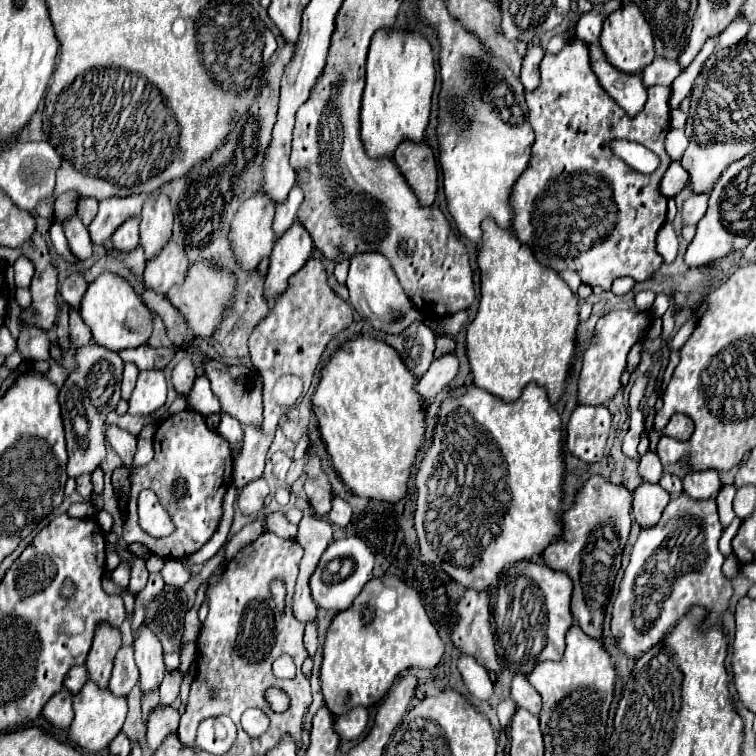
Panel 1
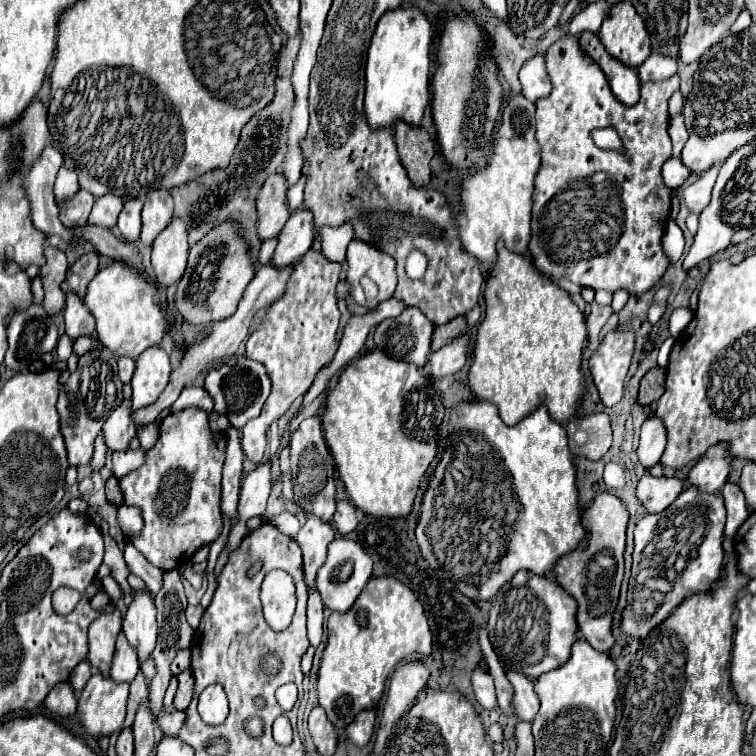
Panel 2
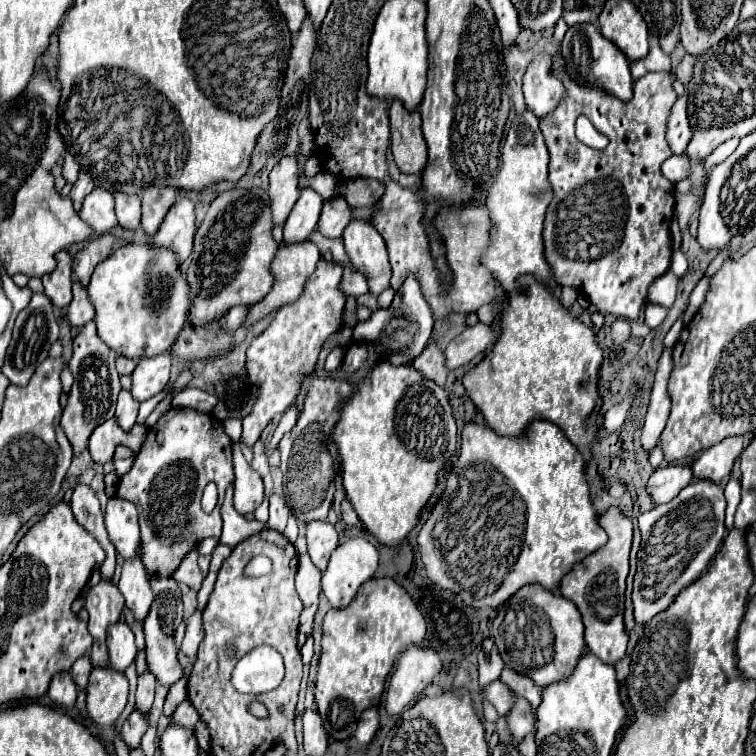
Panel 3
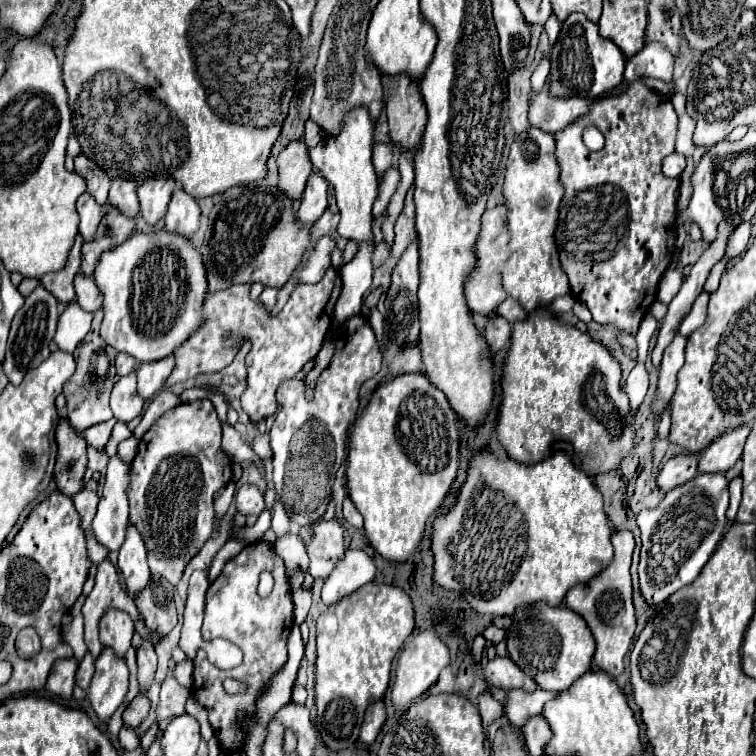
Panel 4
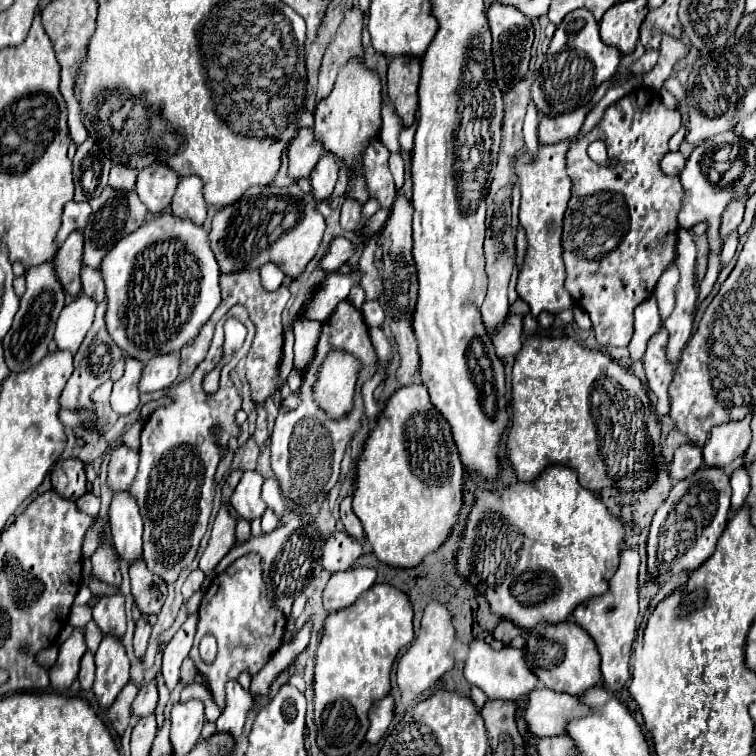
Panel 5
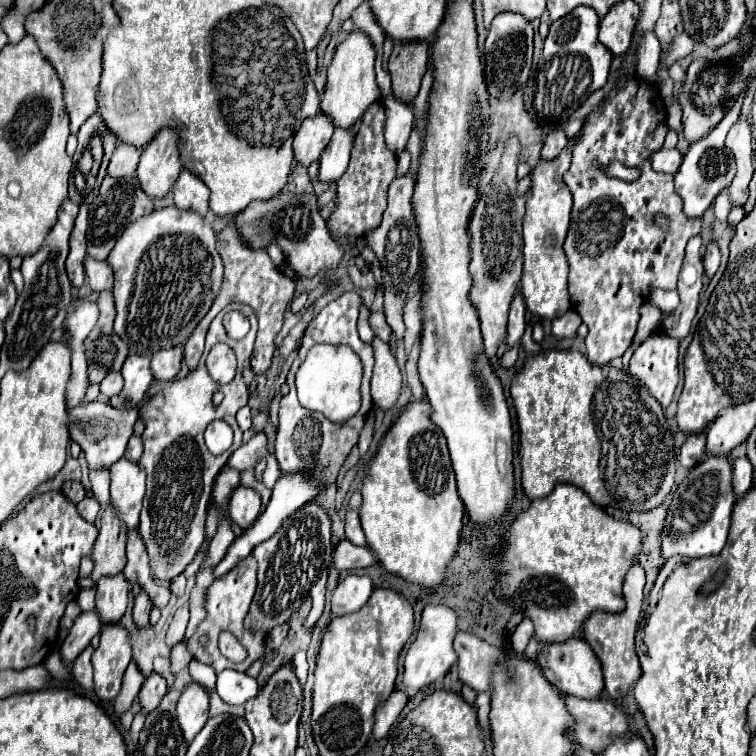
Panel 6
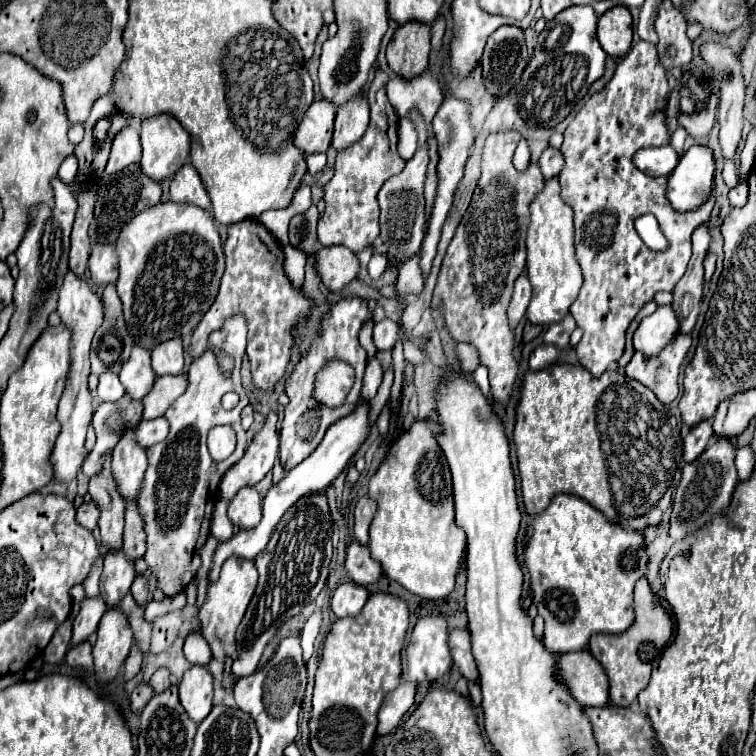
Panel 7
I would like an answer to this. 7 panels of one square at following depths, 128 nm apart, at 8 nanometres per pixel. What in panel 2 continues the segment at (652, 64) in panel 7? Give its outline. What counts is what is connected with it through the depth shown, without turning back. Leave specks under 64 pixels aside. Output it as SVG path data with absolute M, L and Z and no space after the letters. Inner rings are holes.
M578 36L554 42L546 52L546 70L552 82L552 92L536 100L536 140L540 144L540 168L534 178L532 194L532 234L528 252L534 266L554 282L568 278L592 290L626 288L630 294L644 294L656 286L668 260L662 252L662 234L670 214L670 190L662 182L662 164L672 156L668 136L668 100L678 90L678 76L662 82L642 84L642 98L634 106L624 106L612 96L604 72L580 48ZM612 126L620 134L626 154L596 148L590 132Z

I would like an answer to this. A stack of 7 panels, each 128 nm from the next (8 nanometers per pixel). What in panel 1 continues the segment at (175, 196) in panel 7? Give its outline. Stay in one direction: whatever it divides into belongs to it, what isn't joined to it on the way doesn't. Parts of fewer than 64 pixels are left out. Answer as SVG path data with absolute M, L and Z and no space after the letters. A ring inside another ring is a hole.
M168 242L168 248L164 248L156 260L150 260L146 264L144 286L164 296L172 286L184 284L186 270L188 260L184 250L176 242Z

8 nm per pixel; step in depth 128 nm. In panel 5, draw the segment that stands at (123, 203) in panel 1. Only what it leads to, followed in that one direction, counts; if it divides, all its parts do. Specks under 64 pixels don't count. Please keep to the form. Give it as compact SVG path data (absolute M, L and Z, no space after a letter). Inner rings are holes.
M84 200L84 202L68 202L64 206L64 214L62 214L62 228L58 232L58 246L68 238L70 232L74 230L84 230L86 224L88 224L88 218L90 218L90 204Z

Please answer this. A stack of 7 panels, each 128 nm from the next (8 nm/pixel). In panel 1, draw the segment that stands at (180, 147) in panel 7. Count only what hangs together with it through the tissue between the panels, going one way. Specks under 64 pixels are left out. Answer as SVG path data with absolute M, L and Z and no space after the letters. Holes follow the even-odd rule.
M158 192L148 194L146 202L144 202L144 208L142 208L142 220L140 220L140 246L144 248L146 260L156 258L160 254L160 250L170 242L172 222L174 222L174 216L172 216L172 206L170 206L168 196L158 194Z

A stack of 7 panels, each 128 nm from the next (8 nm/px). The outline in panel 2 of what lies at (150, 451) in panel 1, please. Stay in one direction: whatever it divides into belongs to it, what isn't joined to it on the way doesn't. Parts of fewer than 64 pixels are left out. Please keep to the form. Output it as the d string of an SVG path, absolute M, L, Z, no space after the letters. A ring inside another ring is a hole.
M136 448L136 450L124 450L124 452L116 452L114 454L114 476L122 478L128 472L140 468L146 460L146 450L144 448Z

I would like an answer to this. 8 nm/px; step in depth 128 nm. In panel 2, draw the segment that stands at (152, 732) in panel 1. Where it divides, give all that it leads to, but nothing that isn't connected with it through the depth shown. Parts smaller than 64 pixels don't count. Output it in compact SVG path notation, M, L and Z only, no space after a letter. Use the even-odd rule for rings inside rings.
M176 570L166 572L166 576L164 576L164 588L154 596L154 602L156 602L156 610L158 610L158 616L156 616L156 618L158 618L158 644L156 644L156 648L154 648L152 658L154 658L154 662L156 662L158 674L155 674L149 686L148 706L150 706L150 710L152 710L154 718L156 718L156 722L158 722L160 730L162 730L162 734L164 734L164 736L178 736L178 732L180 732L180 728L182 728L182 724L184 724L186 714L184 711L179 710L175 710L173 713L164 710L162 700L164 700L164 690L168 687L168 680L170 680L170 676L172 676L172 672L170 672L170 662L174 660L174 656L178 654L178 650L188 648L188 646L192 644L194 630L190 628L190 624L186 622L186 616L184 616L188 602L186 602L184 586L182 586L182 582L180 582L180 574L178 574Z

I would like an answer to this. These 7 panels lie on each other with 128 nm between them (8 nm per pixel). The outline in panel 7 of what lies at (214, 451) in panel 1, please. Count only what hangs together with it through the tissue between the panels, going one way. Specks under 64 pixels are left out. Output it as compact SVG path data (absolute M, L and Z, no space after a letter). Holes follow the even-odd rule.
M242 314L226 318L222 328L210 334L210 348L190 364L186 392L178 396L174 404L164 412L164 418L170 424L166 440L146 450L148 470L138 500L138 510L148 534L148 550L144 560L148 564L148 570L156 576L158 588L162 588L166 596L176 596L196 576L200 568L200 548L210 534L210 518L216 504L218 484L224 472L232 464L236 464L246 450L246 432L240 426L240 412L248 404L248 396L240 380L240 364L246 354L246 334L248 326ZM214 346L220 346L234 358L236 366L230 378L224 378L220 374L218 362L212 354ZM226 392L236 392L240 396L240 402L232 410L224 410L220 404L220 398ZM216 424L230 424L238 436L236 450L222 462L214 462L206 448L206 434Z

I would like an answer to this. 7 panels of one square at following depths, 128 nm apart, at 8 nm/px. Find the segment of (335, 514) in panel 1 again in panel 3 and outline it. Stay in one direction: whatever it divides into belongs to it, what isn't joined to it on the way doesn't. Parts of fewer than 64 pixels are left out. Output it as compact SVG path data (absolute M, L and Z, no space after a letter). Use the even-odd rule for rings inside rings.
M342 500L340 518L342 518L342 522L344 522L344 524L348 524L348 526L356 526L356 524L360 522L360 520L358 520L358 516L356 516L356 512L354 512L354 508L352 508L352 504L350 504L348 500Z

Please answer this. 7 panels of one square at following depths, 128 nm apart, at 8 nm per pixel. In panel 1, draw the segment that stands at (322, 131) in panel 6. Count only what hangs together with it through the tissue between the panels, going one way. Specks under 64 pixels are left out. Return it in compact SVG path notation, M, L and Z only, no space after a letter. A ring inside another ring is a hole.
M256 194L252 198L248 198L234 214L232 224L230 224L230 232L228 232L228 242L234 252L236 262L240 264L240 268L244 272L252 272L264 256L270 256L274 242L276 242L276 236L272 232L272 220L274 220L272 200L268 200L268 196L256 196Z

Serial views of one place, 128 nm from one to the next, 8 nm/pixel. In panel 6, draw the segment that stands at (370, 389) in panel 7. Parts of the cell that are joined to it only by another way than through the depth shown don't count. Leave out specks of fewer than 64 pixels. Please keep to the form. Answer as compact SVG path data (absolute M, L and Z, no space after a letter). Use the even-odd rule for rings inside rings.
M374 338L372 348L374 348L374 356L376 356L374 376L372 376L372 400L378 404L378 408L388 410L398 400L402 374L400 374L396 356L392 354L388 342Z

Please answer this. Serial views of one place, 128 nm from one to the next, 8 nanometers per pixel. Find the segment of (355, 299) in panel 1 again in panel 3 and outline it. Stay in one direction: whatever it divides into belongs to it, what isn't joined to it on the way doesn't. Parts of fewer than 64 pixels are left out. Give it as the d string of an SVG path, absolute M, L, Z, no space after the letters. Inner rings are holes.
M352 220L344 230L344 246L350 264L368 278L370 294L382 294L390 286L392 276L384 238L368 222Z

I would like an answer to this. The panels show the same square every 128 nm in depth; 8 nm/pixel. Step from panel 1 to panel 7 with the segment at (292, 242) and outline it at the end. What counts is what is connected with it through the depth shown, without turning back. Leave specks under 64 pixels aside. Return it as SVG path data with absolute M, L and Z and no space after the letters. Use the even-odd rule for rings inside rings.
M362 94L352 104L344 104L344 108L338 108L332 148L336 152L342 152L344 148L350 148L354 142L358 142L366 132L368 120L370 120L368 102Z

